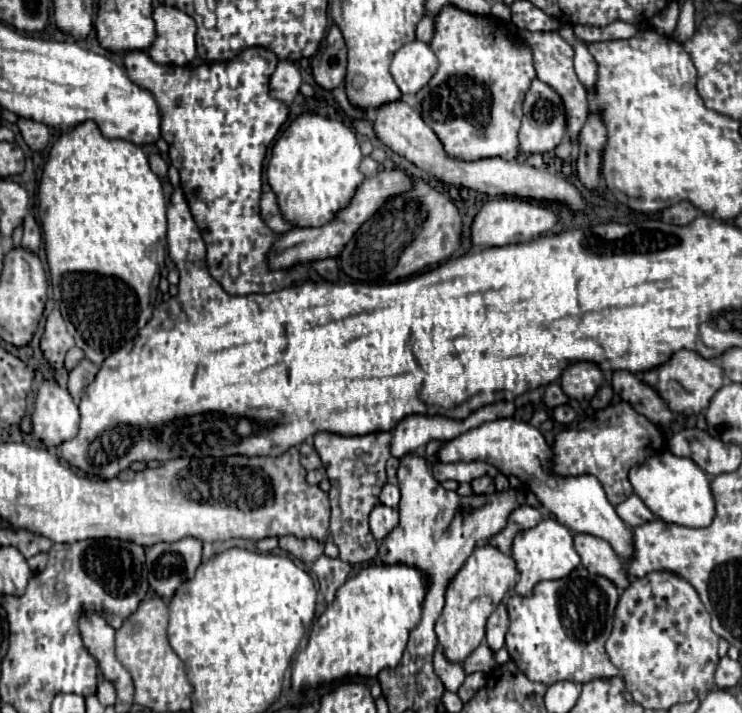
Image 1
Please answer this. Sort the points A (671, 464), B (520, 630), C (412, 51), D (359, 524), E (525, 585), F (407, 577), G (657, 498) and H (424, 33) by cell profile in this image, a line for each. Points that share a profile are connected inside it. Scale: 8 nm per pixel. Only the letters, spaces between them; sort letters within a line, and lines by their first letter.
A G
B
C
D
E
F
H

